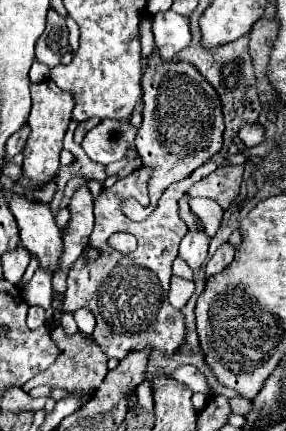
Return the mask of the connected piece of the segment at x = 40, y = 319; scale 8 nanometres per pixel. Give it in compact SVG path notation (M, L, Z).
M31 306L28 311L28 327L35 329L45 324L45 310L38 306Z

